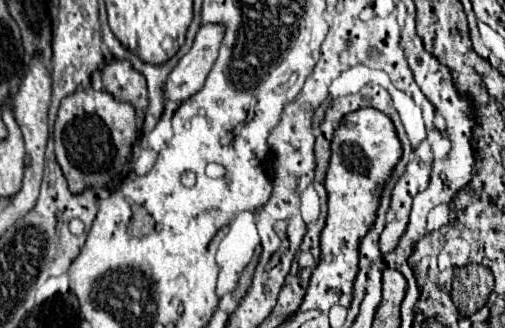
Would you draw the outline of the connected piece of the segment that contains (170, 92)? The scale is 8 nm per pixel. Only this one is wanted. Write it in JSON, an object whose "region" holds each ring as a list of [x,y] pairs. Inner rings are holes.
{"region":[[[221,24],[201,26],[191,50],[177,62],[177,66],[165,80],[163,86],[165,104],[185,102],[203,88],[205,78],[217,58],[223,30],[225,28]]]}

